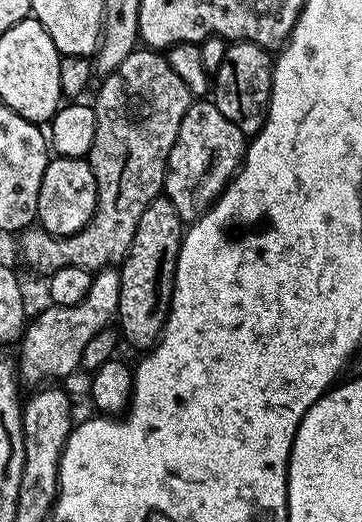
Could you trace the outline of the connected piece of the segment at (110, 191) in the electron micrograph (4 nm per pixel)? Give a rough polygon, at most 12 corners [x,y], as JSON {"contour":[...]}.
{"contour":[[135,49],[101,80],[88,154],[92,219],[23,229],[43,275],[121,262],[163,192],[192,100],[165,56]]}

